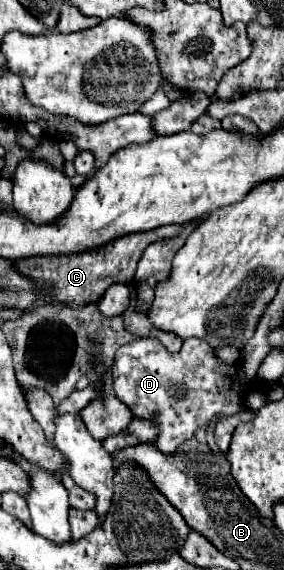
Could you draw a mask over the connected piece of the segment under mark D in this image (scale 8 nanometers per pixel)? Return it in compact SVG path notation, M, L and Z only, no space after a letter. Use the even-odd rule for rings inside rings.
M135 339L117 349L113 363L113 389L135 417L153 417L161 425L155 445L173 453L177 445L191 439L197 427L205 427L213 415L233 415L245 409L245 381L241 367L221 363L205 339L185 339L177 355L169 355L157 339Z

